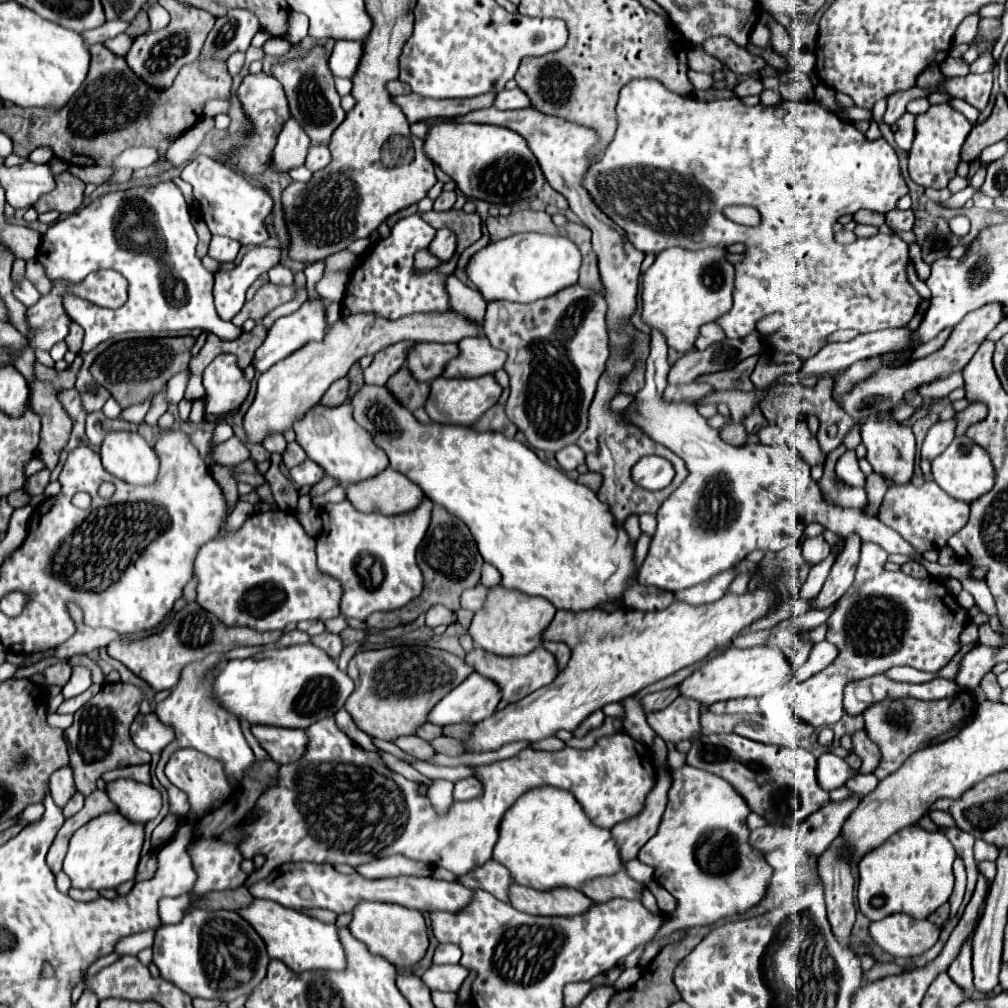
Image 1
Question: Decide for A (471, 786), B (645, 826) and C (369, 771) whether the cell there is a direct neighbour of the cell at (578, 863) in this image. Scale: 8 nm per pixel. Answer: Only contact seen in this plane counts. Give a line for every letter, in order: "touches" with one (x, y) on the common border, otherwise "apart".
A: apart
B: touches (617, 847)
C: touches (558, 788)

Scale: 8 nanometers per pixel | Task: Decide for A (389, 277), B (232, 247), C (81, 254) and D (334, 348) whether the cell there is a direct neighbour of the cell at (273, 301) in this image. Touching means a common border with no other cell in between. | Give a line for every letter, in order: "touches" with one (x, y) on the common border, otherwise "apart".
A: apart
B: apart
C: touches (235, 324)
D: apart

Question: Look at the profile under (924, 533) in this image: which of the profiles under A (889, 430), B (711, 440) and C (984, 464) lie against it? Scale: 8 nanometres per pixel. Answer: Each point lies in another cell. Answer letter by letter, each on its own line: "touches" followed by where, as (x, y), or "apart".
A: touches (899, 483)
B: touches (898, 534)
C: touches (947, 492)

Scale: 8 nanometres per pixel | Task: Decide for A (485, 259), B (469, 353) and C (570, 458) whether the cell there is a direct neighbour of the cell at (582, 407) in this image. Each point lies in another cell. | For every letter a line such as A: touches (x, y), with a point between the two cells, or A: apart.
A: touches (534, 301)
B: touches (496, 348)
C: touches (564, 446)

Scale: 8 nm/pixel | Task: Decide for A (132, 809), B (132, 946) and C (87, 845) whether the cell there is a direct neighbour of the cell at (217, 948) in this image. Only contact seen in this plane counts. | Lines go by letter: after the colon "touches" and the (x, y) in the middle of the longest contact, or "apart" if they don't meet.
A: apart
B: touches (153, 938)
C: apart

